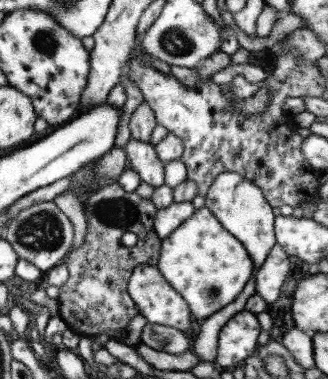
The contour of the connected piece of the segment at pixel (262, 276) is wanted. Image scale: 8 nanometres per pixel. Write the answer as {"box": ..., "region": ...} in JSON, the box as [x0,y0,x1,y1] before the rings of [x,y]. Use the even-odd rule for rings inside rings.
{"box":[254,245,290,302],"region":[[[275,245],[268,251],[267,257],[254,274],[254,293],[266,302],[274,302],[279,295],[280,286],[284,284],[284,278],[290,268],[289,256]]]}

